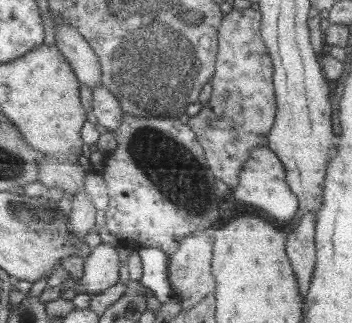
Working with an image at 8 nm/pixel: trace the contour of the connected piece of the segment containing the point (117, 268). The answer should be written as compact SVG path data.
M103 243L85 260L85 273L81 279L82 292L91 296L104 294L113 286L124 281L125 269L119 256L119 245Z

